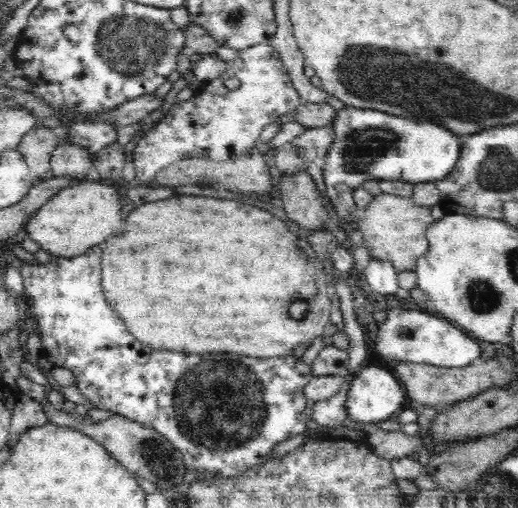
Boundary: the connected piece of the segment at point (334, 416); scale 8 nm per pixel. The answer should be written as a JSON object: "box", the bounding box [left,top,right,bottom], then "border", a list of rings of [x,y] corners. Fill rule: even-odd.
{"box":[311,383,349,430],"border":[[[346,383],[334,397],[315,402],[311,418],[316,420],[319,428],[331,430],[346,420],[346,399],[348,391],[349,384]]]}

